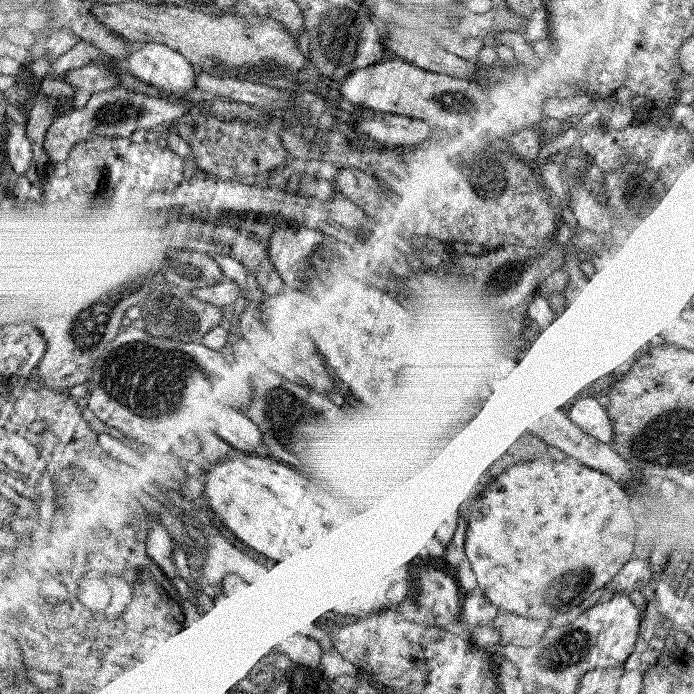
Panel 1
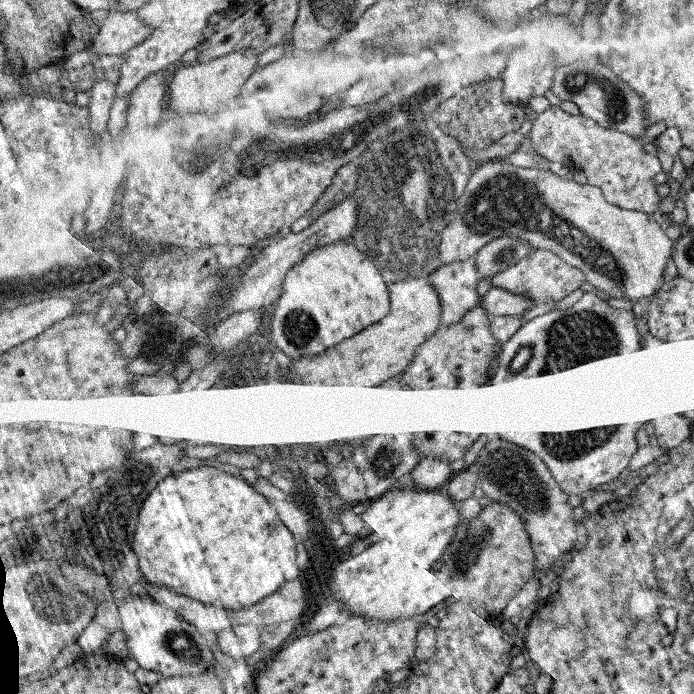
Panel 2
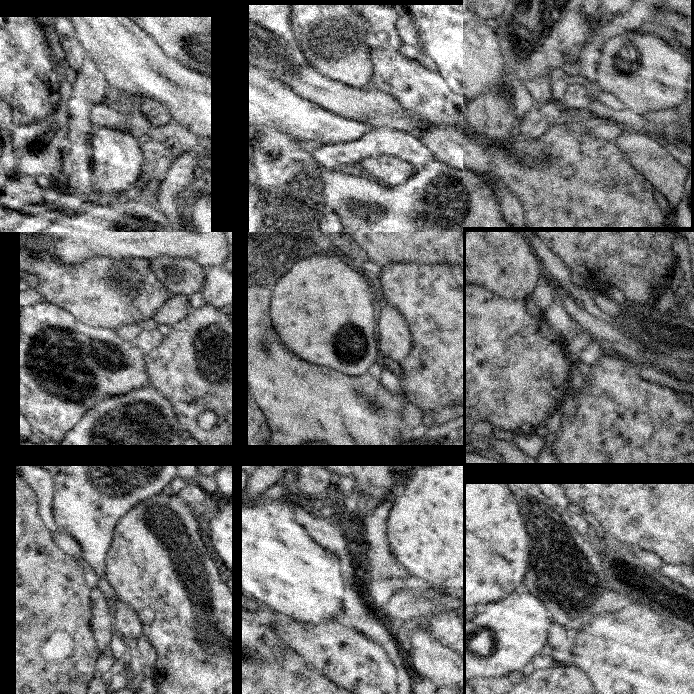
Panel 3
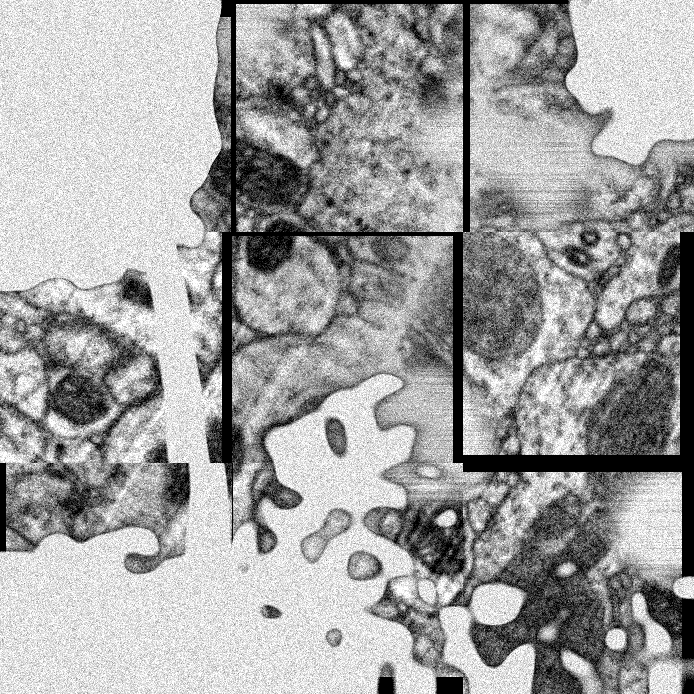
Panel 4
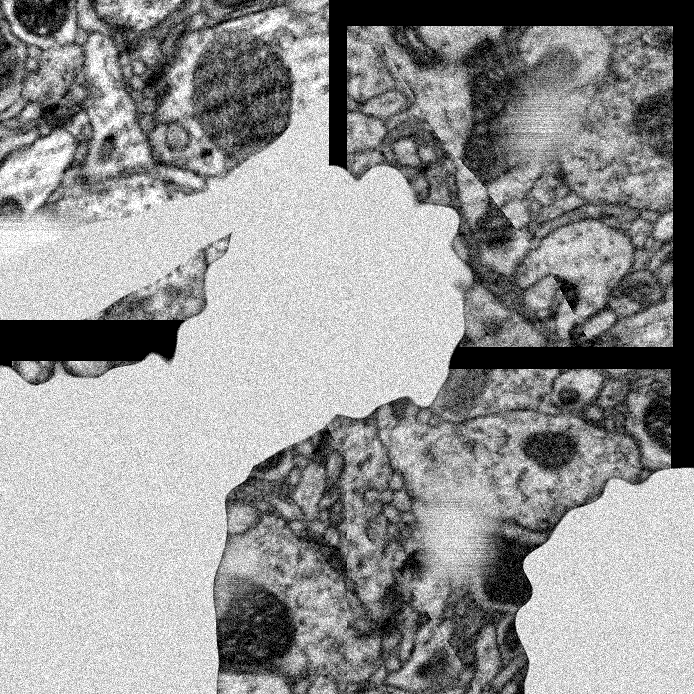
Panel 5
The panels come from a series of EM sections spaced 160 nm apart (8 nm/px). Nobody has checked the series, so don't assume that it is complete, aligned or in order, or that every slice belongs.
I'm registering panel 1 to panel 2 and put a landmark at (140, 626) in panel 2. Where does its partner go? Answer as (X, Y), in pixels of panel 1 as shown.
(634, 612)

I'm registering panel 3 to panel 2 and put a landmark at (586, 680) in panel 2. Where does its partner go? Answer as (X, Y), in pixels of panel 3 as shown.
(38, 643)

